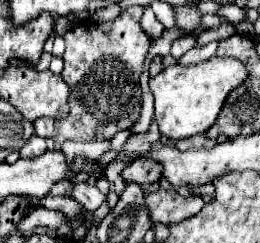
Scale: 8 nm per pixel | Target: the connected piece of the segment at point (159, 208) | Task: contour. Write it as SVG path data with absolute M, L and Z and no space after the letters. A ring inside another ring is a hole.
M157 190L153 194L147 194L145 196L145 206L149 208L149 216L151 216L151 222L159 222L159 224L177 224L185 218L191 218L195 216L201 208L203 208L203 198L199 196L181 196L179 192L175 190Z

